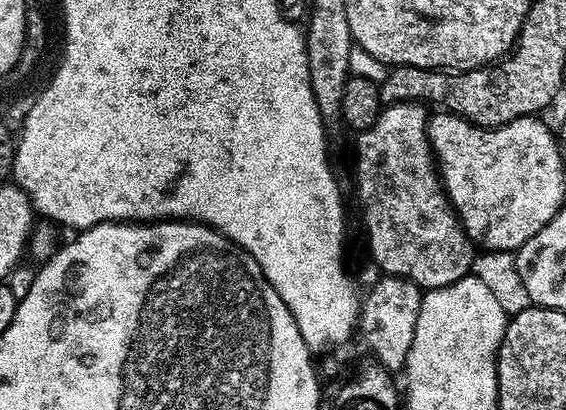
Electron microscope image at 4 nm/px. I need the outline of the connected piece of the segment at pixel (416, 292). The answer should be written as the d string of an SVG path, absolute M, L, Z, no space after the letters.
M383 275L380 278L361 301L358 335L360 334L367 350L374 354L373 359L379 365L396 372L403 367L408 358L410 344L413 343L413 330L417 326L422 292L413 282L407 282L404 278L392 275Z

